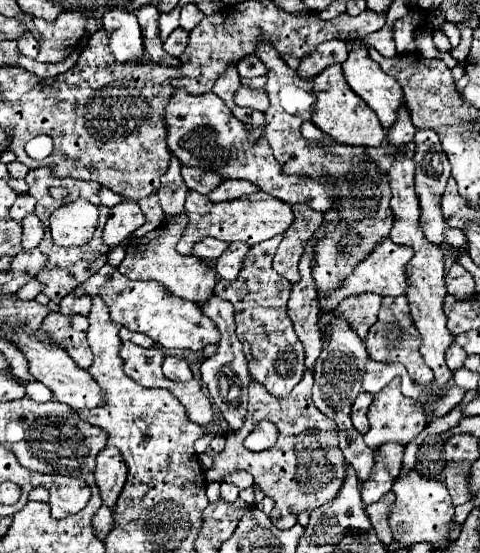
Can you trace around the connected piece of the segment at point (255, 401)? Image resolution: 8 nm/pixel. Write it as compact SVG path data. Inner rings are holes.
M306 371L302 381L292 389L292 393L284 399L276 399L268 395L268 391L252 381L250 383L250 401L244 425L234 431L230 439L226 439L226 449L214 457L214 465L206 471L208 481L220 481L220 477L234 471L248 471L254 475L256 485L274 499L274 509L270 513L272 523L278 529L290 529L296 525L296 515L300 511L312 511L322 503L328 503L336 497L344 483L344 455L338 447L338 429L332 419L322 415L318 407L312 403L310 389L312 373ZM258 421L272 421L280 429L278 443L264 453L252 453L244 449L242 441L252 431Z

